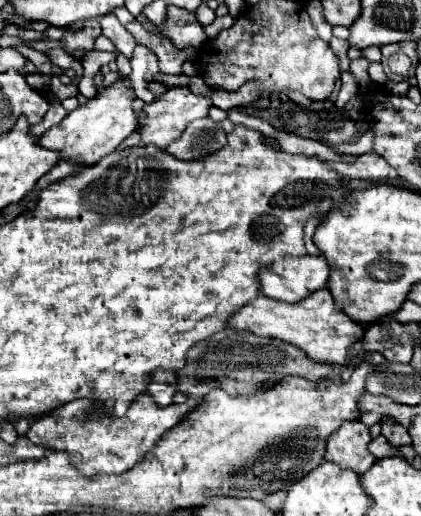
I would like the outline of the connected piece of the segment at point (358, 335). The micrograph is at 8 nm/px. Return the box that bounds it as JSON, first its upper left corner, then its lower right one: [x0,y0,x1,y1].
[228,288,364,364]

